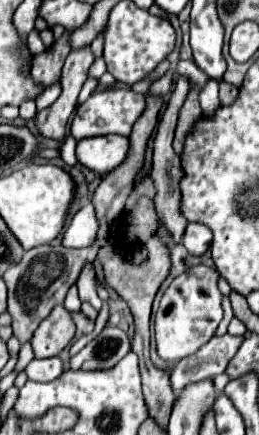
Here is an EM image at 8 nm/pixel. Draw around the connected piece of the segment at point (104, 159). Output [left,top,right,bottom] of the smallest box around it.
[76,135,128,175]

